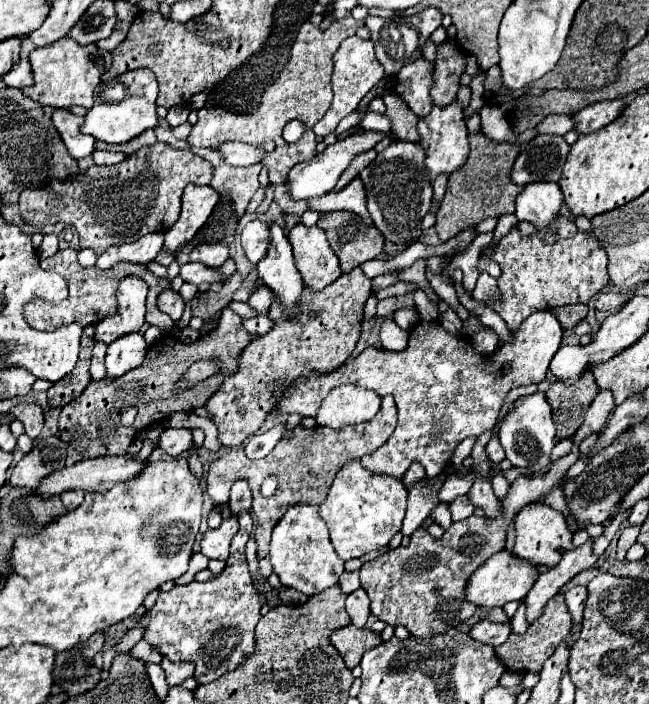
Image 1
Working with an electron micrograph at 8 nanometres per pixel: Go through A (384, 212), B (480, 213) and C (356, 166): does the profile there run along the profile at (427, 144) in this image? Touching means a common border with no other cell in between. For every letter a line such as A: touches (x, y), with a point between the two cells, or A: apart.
A: touches (423, 162)
B: touches (467, 156)
C: apart

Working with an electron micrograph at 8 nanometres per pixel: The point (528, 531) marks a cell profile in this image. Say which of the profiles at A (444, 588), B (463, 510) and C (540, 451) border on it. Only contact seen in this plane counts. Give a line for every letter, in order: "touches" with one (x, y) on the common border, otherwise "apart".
A: touches (525, 505)
B: apart
C: apart

